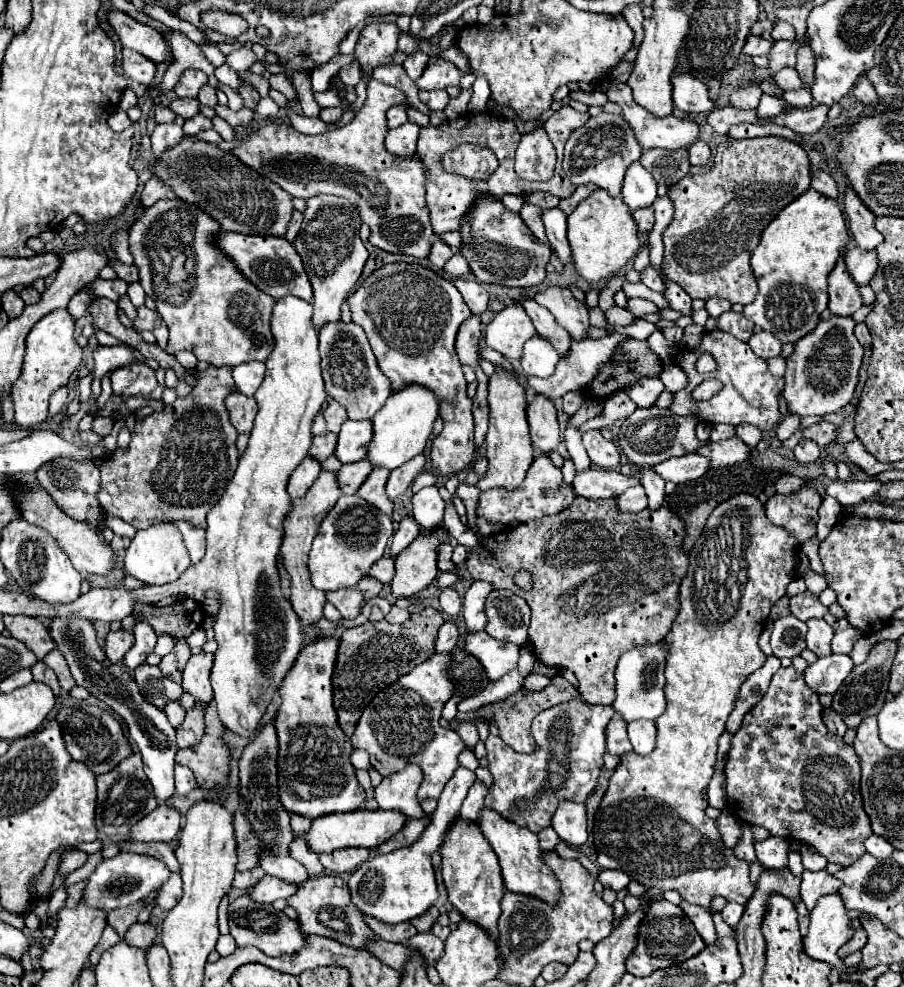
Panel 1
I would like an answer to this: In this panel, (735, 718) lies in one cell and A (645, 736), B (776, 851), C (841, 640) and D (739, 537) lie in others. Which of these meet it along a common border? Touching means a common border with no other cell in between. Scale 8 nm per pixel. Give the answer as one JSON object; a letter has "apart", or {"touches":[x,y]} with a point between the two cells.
{"A":"apart","B":"apart","C":"apart","D":{"touches":[738,690]}}

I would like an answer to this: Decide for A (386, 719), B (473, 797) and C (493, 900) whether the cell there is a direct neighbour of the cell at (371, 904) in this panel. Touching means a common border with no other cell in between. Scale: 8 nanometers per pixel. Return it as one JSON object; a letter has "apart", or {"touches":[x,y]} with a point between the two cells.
{"A":{"touches":[447,781]},"B":{"touches":[465,796]},"C":{"touches":[446,830]}}

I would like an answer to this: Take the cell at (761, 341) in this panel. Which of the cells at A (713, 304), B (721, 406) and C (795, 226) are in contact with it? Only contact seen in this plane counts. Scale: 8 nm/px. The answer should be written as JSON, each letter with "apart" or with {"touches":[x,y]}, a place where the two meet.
{"A":"apart","B":{"touches":[754,351]},"C":{"touches":[773,336]}}

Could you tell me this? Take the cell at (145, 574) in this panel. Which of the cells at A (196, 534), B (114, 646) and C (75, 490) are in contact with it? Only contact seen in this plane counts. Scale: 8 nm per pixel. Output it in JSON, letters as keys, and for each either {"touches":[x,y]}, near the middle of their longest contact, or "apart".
{"A":{"touches":[182,541]},"B":"apart","C":"apart"}

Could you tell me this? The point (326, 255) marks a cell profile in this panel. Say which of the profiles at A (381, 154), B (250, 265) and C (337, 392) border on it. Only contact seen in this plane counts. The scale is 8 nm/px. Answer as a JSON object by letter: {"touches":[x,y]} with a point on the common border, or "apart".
{"A":{"touches":[343,198]},"B":{"touches":[304,269]},"C":{"touches":[327,323]}}

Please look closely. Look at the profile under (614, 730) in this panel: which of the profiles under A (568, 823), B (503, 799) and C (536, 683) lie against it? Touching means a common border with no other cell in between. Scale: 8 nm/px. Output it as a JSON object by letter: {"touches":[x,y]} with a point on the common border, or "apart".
{"A":"apart","B":{"touches":[605,732]},"C":"apart"}

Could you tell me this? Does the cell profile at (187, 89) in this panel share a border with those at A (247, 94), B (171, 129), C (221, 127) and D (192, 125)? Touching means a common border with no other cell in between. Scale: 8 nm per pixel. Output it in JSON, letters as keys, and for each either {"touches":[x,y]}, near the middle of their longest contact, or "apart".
{"A":"apart","B":"apart","C":"apart","D":"apart"}

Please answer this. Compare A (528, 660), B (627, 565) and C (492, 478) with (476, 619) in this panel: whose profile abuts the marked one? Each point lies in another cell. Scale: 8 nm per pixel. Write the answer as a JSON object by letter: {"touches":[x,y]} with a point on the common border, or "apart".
{"A":"apart","B":{"touches":[486,581]},"C":"apart"}

